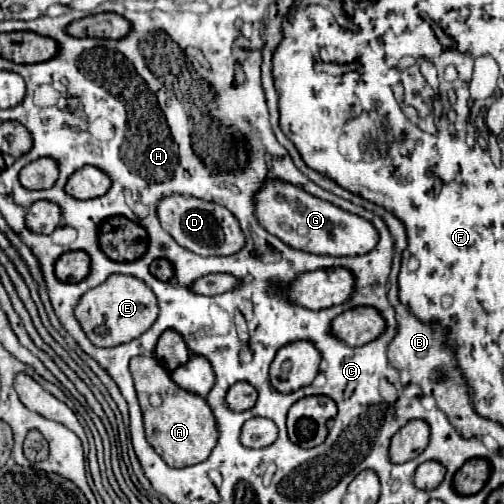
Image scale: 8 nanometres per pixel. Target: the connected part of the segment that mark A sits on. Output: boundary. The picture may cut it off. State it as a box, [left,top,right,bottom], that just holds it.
[131,356,219,468]

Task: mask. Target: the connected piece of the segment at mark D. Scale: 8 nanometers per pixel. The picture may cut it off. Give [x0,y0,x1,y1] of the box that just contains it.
[157,194,245,256]

